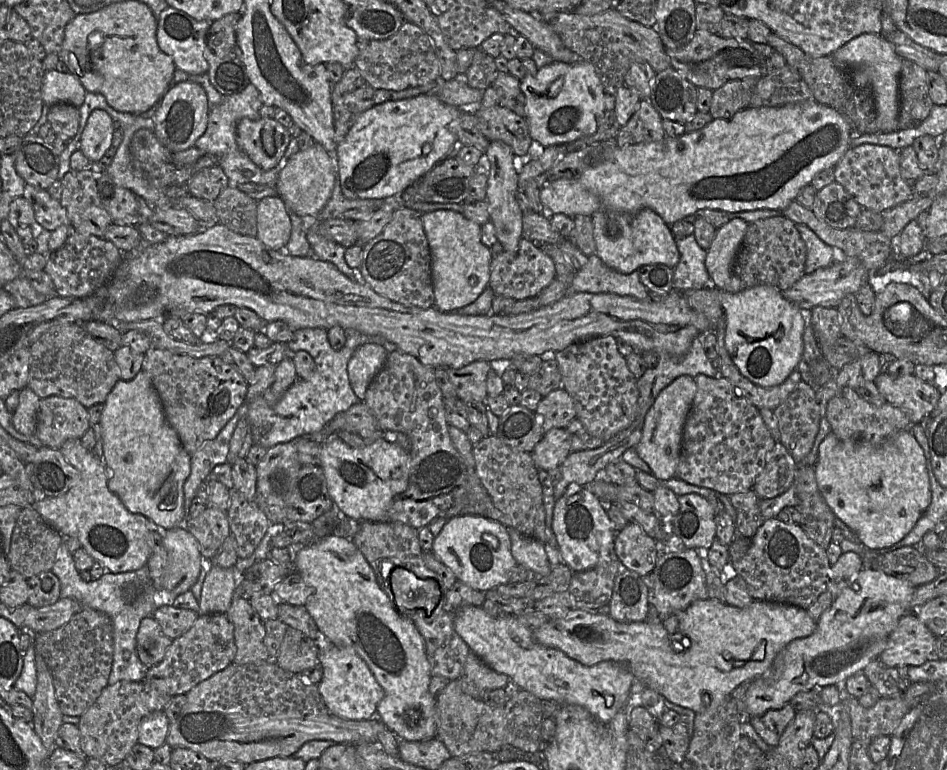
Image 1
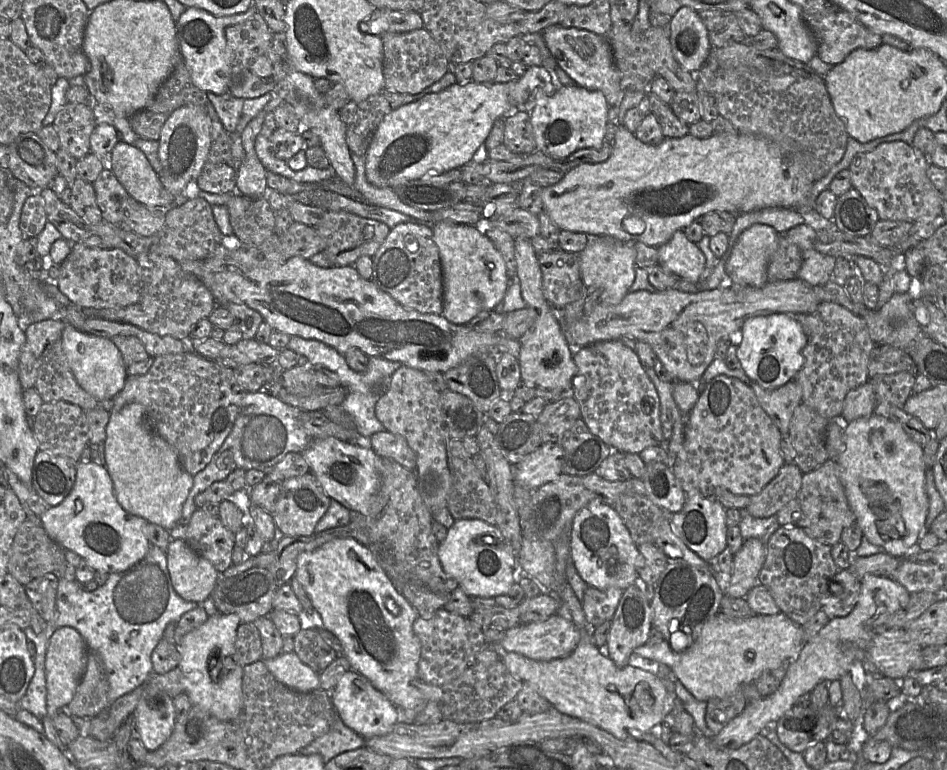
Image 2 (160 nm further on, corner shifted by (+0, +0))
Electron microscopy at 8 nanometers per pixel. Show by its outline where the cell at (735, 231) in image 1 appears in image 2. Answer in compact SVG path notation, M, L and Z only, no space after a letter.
M753 224L743 231L725 258L727 277L750 287L767 284L767 266L780 234L771 226Z

